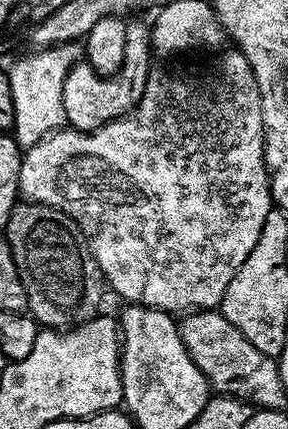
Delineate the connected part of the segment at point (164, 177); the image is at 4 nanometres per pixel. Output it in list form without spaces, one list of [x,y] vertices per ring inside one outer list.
[[[239,56],[237,60],[238,81],[226,73],[220,74],[218,81],[210,82],[206,77],[185,77],[182,73],[169,73],[168,70],[158,67],[151,68],[146,76],[146,86],[140,103],[131,113],[127,113],[123,120],[114,121],[105,129],[97,129],[91,133],[81,133],[79,129],[63,127],[45,137],[43,141],[37,141],[22,154],[22,166],[18,172],[19,194],[37,205],[59,209],[74,220],[85,235],[96,263],[102,269],[105,284],[109,288],[111,285],[123,297],[123,302],[146,305],[149,309],[163,309],[171,315],[217,310],[224,299],[224,291],[228,291],[228,283],[232,283],[232,275],[240,271],[244,259],[252,255],[256,239],[260,239],[260,231],[272,208],[270,174],[266,172],[266,128],[256,75],[246,57]]]

